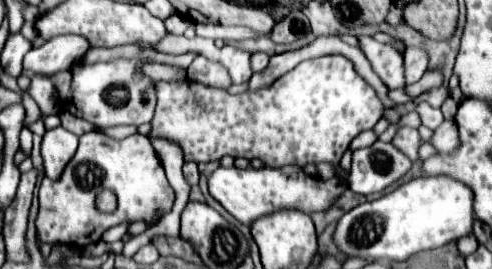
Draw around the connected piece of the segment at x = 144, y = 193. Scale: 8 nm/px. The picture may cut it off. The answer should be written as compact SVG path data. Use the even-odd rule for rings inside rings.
M87 132L79 138L79 148L65 166L61 178L43 178L41 182L37 236L43 242L77 244L85 248L99 242L103 232L115 224L137 220L155 224L157 212L167 214L173 206L173 200L173 188L169 186L161 160L147 136L133 134L123 140L115 140L101 132ZM103 188L111 188L117 194L119 206L113 214L103 214L95 208L95 196Z

